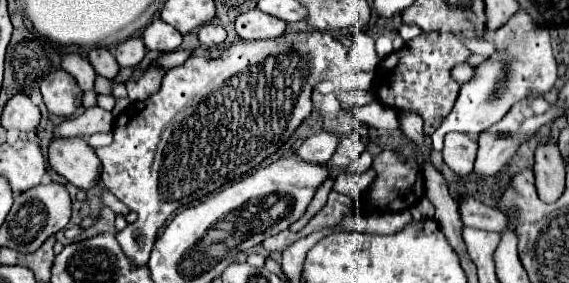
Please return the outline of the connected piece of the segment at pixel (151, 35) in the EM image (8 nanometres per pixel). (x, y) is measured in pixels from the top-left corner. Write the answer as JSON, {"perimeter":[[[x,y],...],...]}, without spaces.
{"perimeter":[[[154,20],[146,26],[142,40],[148,50],[174,52],[182,44],[182,34],[178,34],[178,30],[174,30],[170,24],[162,20]]]}

